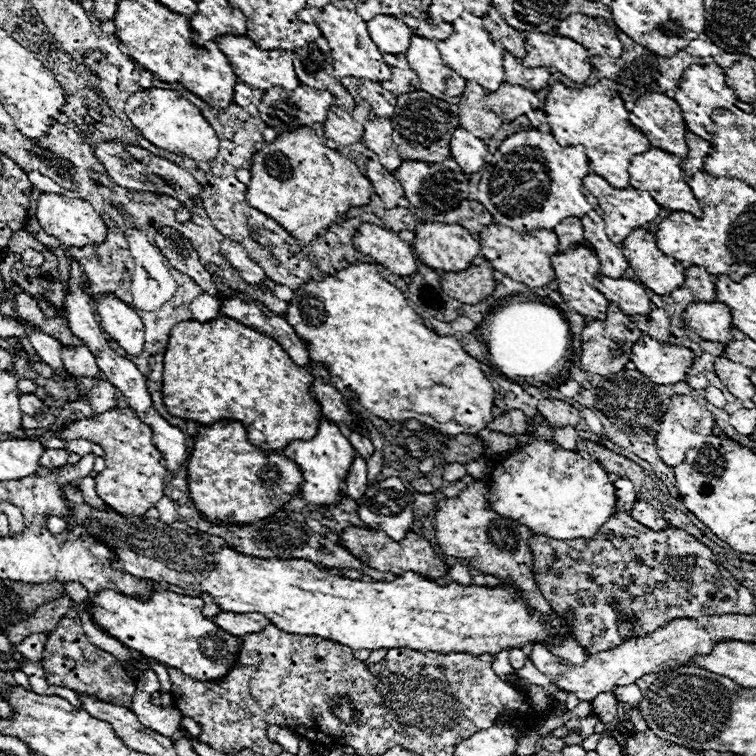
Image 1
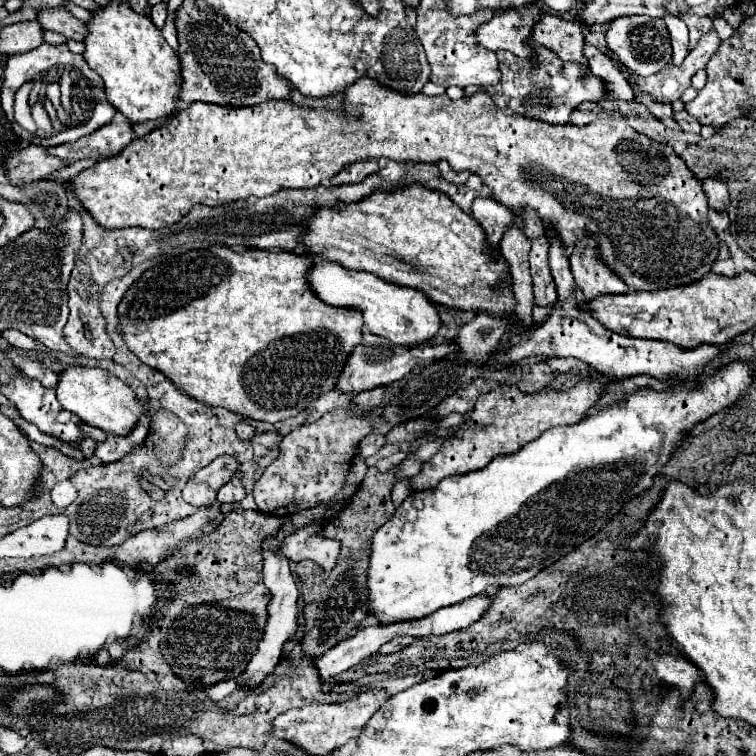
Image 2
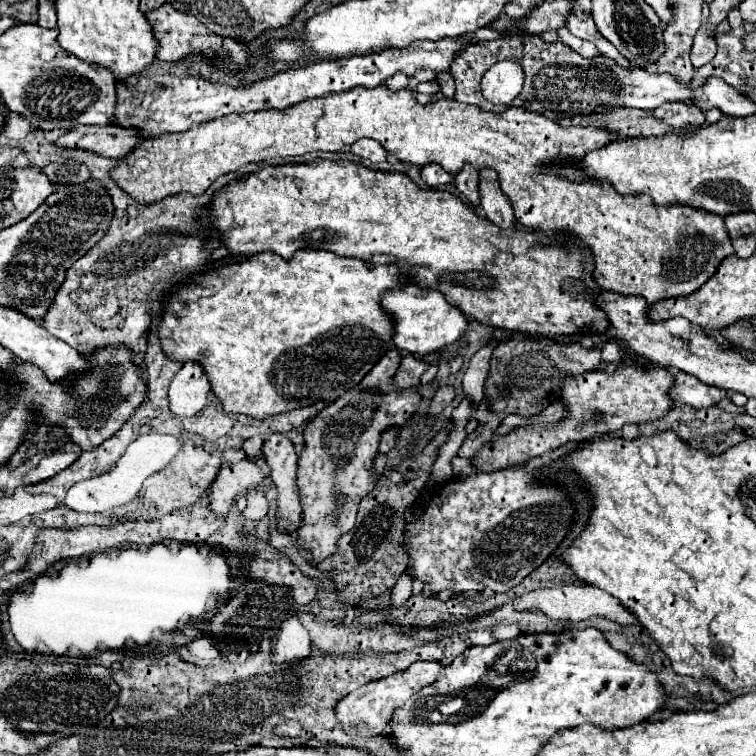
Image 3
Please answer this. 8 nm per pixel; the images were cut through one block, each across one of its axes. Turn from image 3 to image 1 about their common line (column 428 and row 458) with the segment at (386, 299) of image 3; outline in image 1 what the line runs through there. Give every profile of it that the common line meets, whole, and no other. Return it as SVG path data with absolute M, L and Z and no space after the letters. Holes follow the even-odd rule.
M326 418L320 420L318 432L316 432L316 436L312 440L294 440L282 452L286 454L286 458L296 462L300 466L300 470L302 470L304 484L302 484L300 494L304 496L306 502L318 504L318 506L336 502L336 496L342 490L346 472L350 470L350 464L352 464L352 460L356 456L356 450L352 448L350 440L340 432L340 428L334 422L330 422Z

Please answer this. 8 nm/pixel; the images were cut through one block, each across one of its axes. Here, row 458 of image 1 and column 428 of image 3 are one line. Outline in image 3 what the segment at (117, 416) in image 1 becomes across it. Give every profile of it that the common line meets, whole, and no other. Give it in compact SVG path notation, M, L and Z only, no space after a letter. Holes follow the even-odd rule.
M356 86L354 90L346 90L346 92L340 92L340 94L326 94L326 96L320 96L320 98L308 98L308 100L302 100L290 108L284 108L284 110L262 110L262 112L248 112L248 114L228 114L224 118L216 118L212 122L202 122L200 126L194 126L192 130L186 130L184 134L162 134L160 138L144 138L136 144L136 148L118 162L118 166L114 166L114 170L110 170L110 178L126 192L130 194L136 202L140 204L152 204L152 202L158 202L166 196L174 196L174 194L180 194L180 192L188 192L188 194L204 194L210 184L218 178L218 176L224 176L224 174L230 174L230 172L238 172L242 166L246 164L252 164L252 162L262 162L262 160L270 160L270 158L276 158L276 156L302 156L302 154L308 154L308 152L350 152L350 146L360 140L360 138L372 138L372 140L378 140L382 144L384 150L392 152L398 156L400 162L410 162L414 166L426 166L426 164L440 164L446 172L450 174L458 174L466 164L470 164L474 170L484 170L484 168L492 168L496 170L498 174L498 182L500 182L500 188L506 192L506 196L510 198L510 204L514 208L514 214L516 214L516 220L528 228L534 228L534 230L542 230L546 236L554 236L554 234L564 234L564 236L576 236L584 246L588 246L592 250L592 256L594 256L594 278L598 282L600 288L604 290L612 290L612 292L620 292L620 294L626 294L626 296L644 296L648 304L652 302L658 302L658 300L666 300L666 298L674 298L674 296L688 296L692 292L696 292L712 274L714 270L718 268L718 264L734 254L734 248L730 244L730 238L728 238L728 232L724 228L724 220L718 216L718 214L712 214L712 212L706 212L706 210L696 210L696 208L690 208L690 206L682 206L682 204L672 204L672 206L654 206L652 198L648 196L642 196L642 194L618 194L608 180L596 180L596 178L582 178L582 180L570 180L570 178L564 178L564 176L558 176L558 174L548 174L548 172L542 172L540 166L544 164L560 164L560 162L570 162L570 164L576 164L584 158L584 154L588 150L596 150L596 148L604 148L606 142L614 140L616 136L608 130L602 130L602 128L594 128L594 126L570 126L570 128L562 128L558 122L554 120L548 120L544 118L542 114L536 114L536 112L528 112L524 108L518 108L518 106L510 106L506 112L486 112L482 108L476 108L476 106L470 106L470 104L460 104L456 100L440 100L440 102L434 102L434 104L428 104L428 106L422 106L416 102L414 98L414 92L410 88L402 88L398 92L392 92L388 90L386 86L376 86L376 88L362 88L362 86Z

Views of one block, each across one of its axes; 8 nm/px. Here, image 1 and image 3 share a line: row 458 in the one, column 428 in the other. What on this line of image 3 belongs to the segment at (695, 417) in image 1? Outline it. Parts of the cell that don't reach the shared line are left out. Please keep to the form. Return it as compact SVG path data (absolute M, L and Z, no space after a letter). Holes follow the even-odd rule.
M414 662L404 672L396 672L392 676L382 678L382 680L368 682L368 684L360 686L358 690L346 694L342 700L338 700L338 704L334 706L336 718L342 724L342 728L352 736L378 736L378 734L384 734L388 730L388 722L392 718L394 708L398 708L406 698L416 694L416 690L420 690L422 686L432 684L442 668L444 668L444 664L440 664L440 662Z

